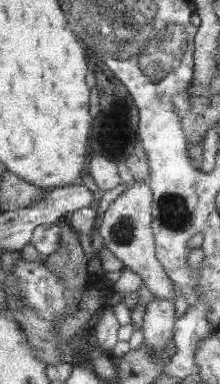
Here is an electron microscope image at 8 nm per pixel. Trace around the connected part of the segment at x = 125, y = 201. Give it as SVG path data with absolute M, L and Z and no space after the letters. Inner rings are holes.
M135 181L131 186L126 186L124 191L112 200L96 232L100 234L104 247L112 252L114 259L120 262L123 268L136 272L146 290L150 291L155 299L166 299L173 304L173 283L156 259L150 221L151 189L147 182Z

